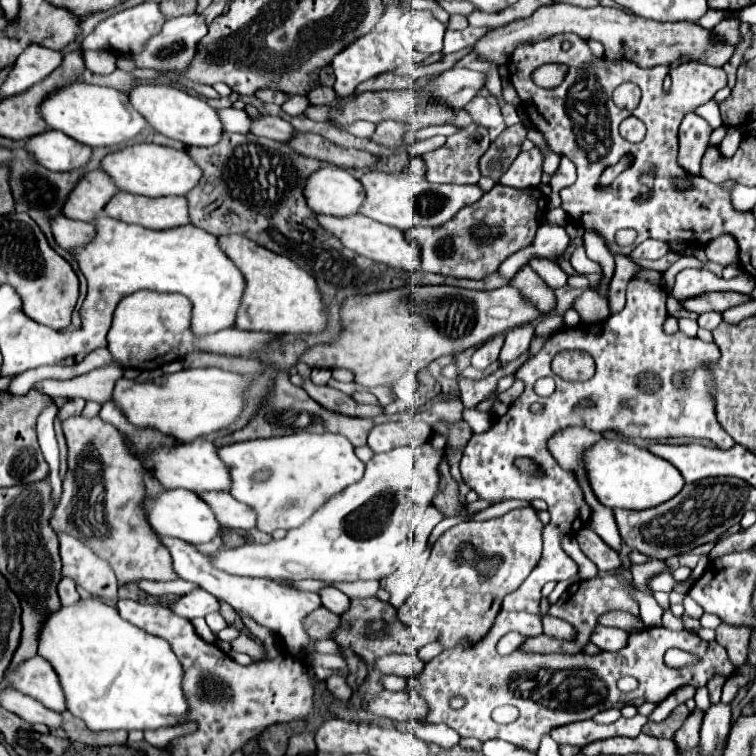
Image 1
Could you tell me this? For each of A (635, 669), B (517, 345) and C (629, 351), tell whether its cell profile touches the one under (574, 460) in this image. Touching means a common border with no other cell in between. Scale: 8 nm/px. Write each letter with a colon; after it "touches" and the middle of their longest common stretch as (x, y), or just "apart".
A: apart
B: apart
C: touches (558, 431)

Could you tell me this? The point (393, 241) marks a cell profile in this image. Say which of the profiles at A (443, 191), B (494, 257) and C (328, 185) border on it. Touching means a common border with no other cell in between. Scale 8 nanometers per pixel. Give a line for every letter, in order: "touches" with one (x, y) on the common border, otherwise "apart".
A: touches (381, 222)
B: touches (415, 245)
C: touches (336, 215)

